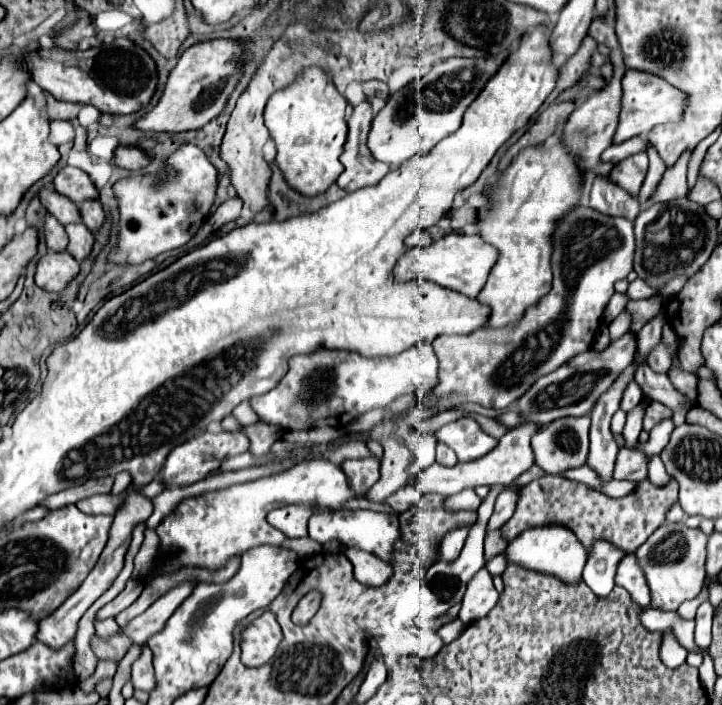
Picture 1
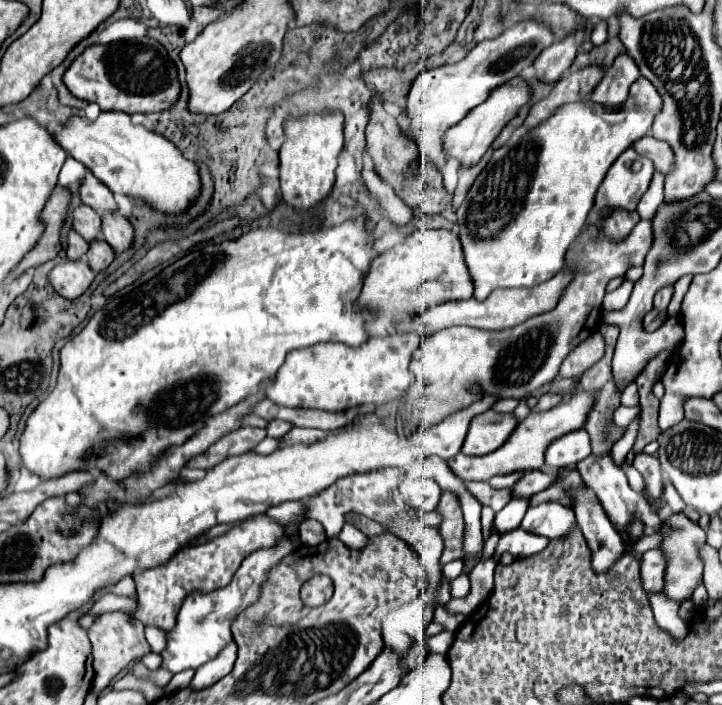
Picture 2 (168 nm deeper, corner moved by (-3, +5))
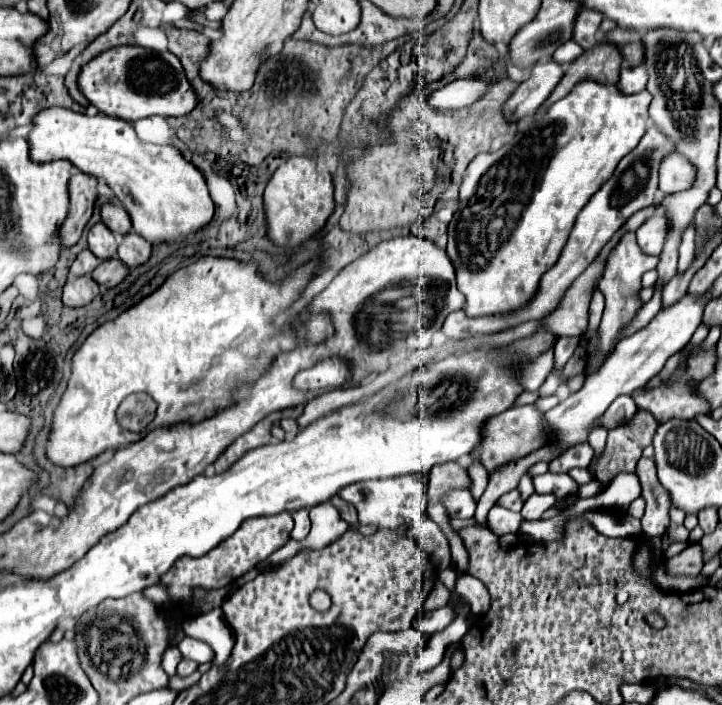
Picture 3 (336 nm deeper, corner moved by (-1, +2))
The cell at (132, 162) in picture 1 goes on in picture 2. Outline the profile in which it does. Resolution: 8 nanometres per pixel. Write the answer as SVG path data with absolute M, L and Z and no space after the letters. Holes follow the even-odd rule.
M100 112L96 120L70 116L62 124L62 130L52 136L60 148L82 162L114 194L142 198L148 206L166 216L186 212L200 196L202 182L198 166L186 160L168 138L142 124L134 124L124 112Z

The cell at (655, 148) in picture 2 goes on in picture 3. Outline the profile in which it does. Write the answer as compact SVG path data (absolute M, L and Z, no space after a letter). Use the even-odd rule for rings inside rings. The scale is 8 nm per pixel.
M674 153L674 155L666 155L666 159L662 159L662 167L660 167L660 183L658 189L662 193L676 193L676 191L684 191L692 185L694 181L694 167L686 161L686 157Z

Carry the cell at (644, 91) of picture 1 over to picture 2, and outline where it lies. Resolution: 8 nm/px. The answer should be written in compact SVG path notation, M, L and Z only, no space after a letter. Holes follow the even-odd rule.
M640 78L630 86L628 100L618 108L592 106L592 100L570 102L560 106L548 120L524 132L520 140L512 146L502 146L494 150L488 166L474 180L468 198L456 210L456 224L460 226L460 242L464 248L464 260L474 284L474 298L486 298L496 288L532 288L544 280L550 280L562 266L568 248L576 242L582 232L588 212L594 204L594 194L604 180L608 168L614 160L636 140L646 136L656 112L660 112L660 94L648 80ZM492 218L514 218L496 238L474 238L466 222L478 222L480 228L474 236L484 236L484 228L492 228Z

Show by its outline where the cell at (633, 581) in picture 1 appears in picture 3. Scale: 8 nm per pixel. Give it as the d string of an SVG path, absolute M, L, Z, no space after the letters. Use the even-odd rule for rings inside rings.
M688 545L682 553L678 553L676 557L664 559L664 571L670 577L696 577L702 569L702 551L700 545Z

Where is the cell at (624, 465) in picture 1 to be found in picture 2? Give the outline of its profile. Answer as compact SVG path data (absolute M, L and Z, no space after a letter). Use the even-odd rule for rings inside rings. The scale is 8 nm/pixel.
M636 454L634 458L634 468L644 476L646 486L648 486L648 500L660 500L662 498L662 490L664 490L664 478L660 472L660 464L656 460L656 456L650 454Z

